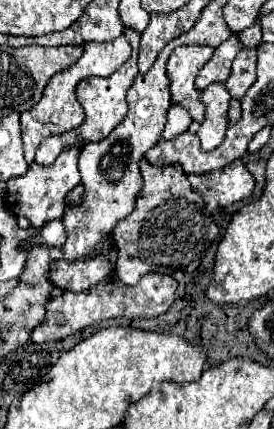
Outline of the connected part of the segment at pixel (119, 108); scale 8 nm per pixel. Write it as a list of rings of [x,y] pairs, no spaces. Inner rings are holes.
[[[125,28],[123,32],[125,38],[131,42],[131,58],[119,68],[115,70],[111,76],[107,78],[101,78],[101,76],[93,76],[93,78],[87,78],[87,80],[81,80],[77,84],[77,100],[83,104],[83,110],[85,110],[85,122],[77,128],[73,128],[71,132],[65,132],[61,136],[49,136],[41,142],[37,154],[35,154],[35,162],[39,164],[53,164],[53,160],[57,158],[57,154],[61,154],[61,148],[65,148],[65,144],[77,144],[79,148],[87,142],[99,142],[103,138],[109,136],[109,132],[127,116],[127,100],[125,100],[125,94],[127,90],[131,88],[135,76],[139,74],[137,70],[137,52],[139,52],[139,40],[141,40],[141,34],[133,28]]]

